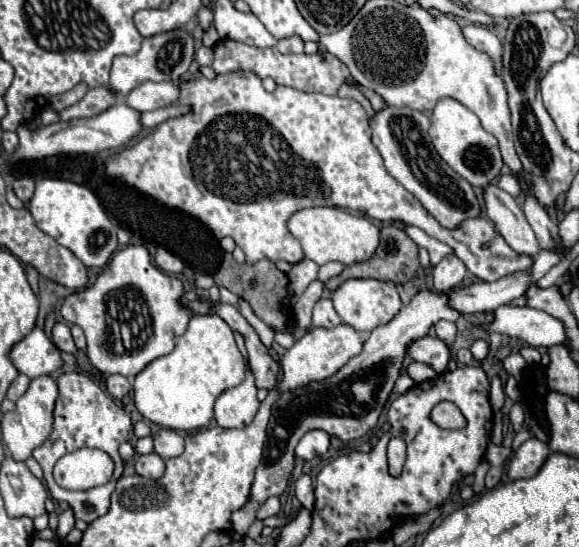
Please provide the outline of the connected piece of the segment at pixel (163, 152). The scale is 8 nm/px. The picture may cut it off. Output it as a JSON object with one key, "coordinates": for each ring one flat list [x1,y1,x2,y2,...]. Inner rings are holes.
{"coordinates":[[243,71,217,75,215,79,201,75,193,81,177,83,177,87,181,91,177,103,189,105,191,111,159,123,133,147,109,157,105,161,105,175,109,179,123,181,167,207,197,217,217,239,231,237,235,245,243,249,249,265,261,259,299,263,305,257,303,247,287,229,287,221,291,219,291,213,309,207,339,207,361,211,377,221,415,225,427,235,449,245,467,269,481,281,499,281,499,277,521,273,533,261,533,257,515,253,485,217,463,221,459,229,443,229,443,225,439,225,439,221,435,221,423,205,387,173,383,157,379,157,379,151,371,145,367,113,353,99,303,93,291,87,277,87,269,93,263,89,261,79,255,77,255,73]]}

